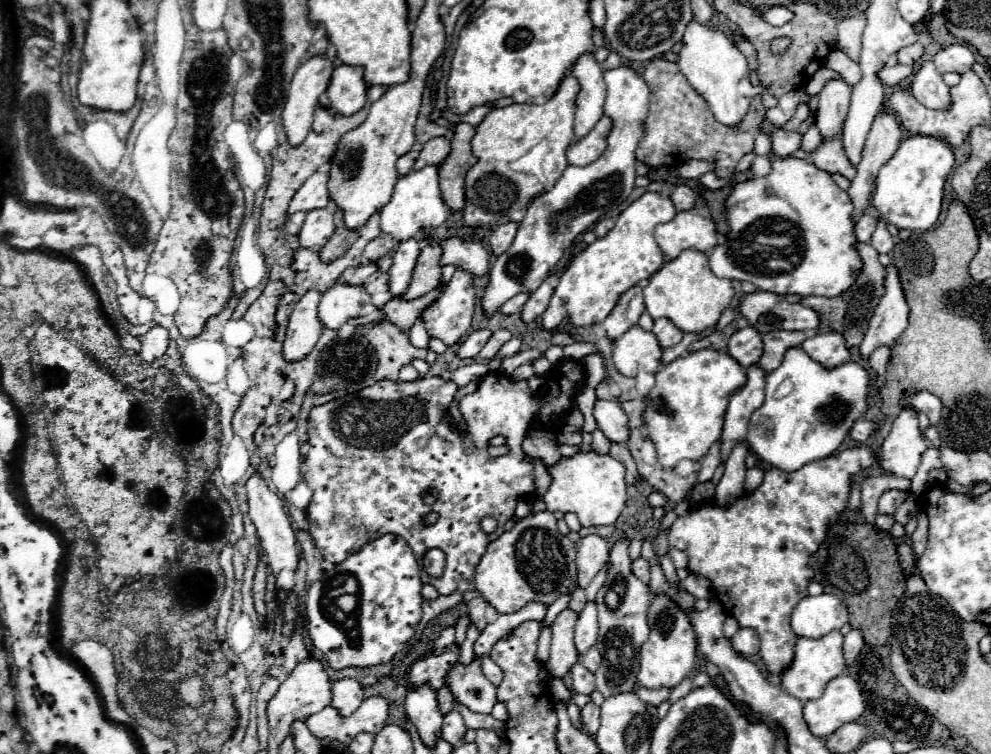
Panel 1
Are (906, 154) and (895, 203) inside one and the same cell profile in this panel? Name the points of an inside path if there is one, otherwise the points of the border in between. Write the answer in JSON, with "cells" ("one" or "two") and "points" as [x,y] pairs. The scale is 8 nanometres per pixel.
{"cells":"one","points":[[899,179]]}

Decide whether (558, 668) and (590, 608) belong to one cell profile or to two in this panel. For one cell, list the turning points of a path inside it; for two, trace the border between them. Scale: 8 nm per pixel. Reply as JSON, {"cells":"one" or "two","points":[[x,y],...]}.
{"cells":"two","points":[[578,615],[578,620],[574,631],[574,647],[577,649],[578,655],[580,656]]}

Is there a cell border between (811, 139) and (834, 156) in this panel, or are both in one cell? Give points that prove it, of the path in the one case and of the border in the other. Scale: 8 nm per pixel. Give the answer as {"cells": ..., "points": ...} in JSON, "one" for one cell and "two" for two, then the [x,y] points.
{"cells":"two","points":[[808,157],[811,152],[817,150],[817,148],[821,145],[822,140]]}

